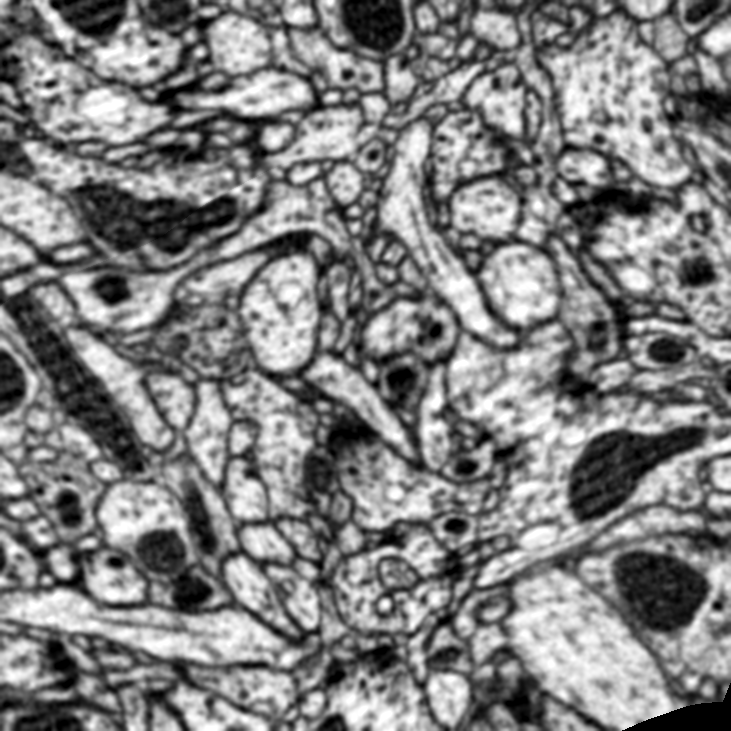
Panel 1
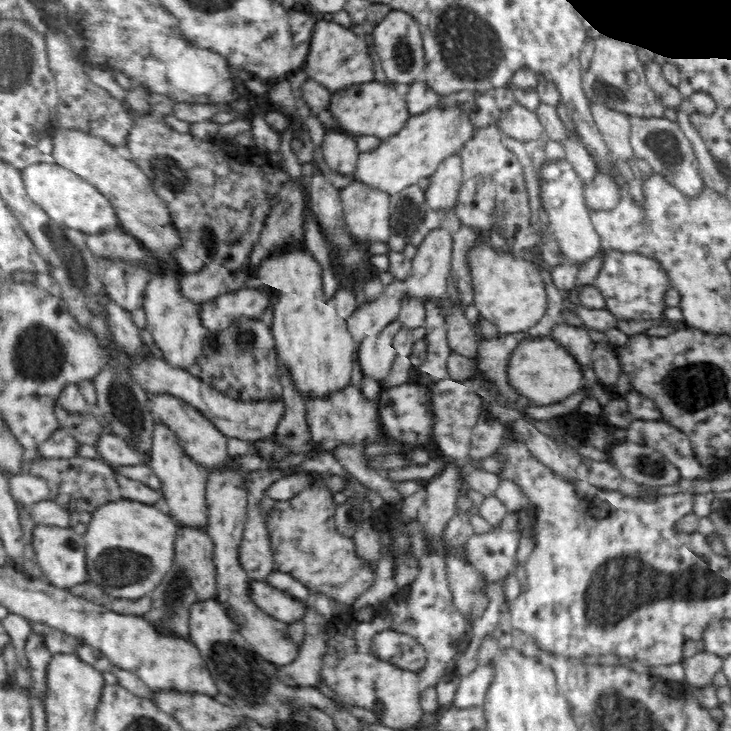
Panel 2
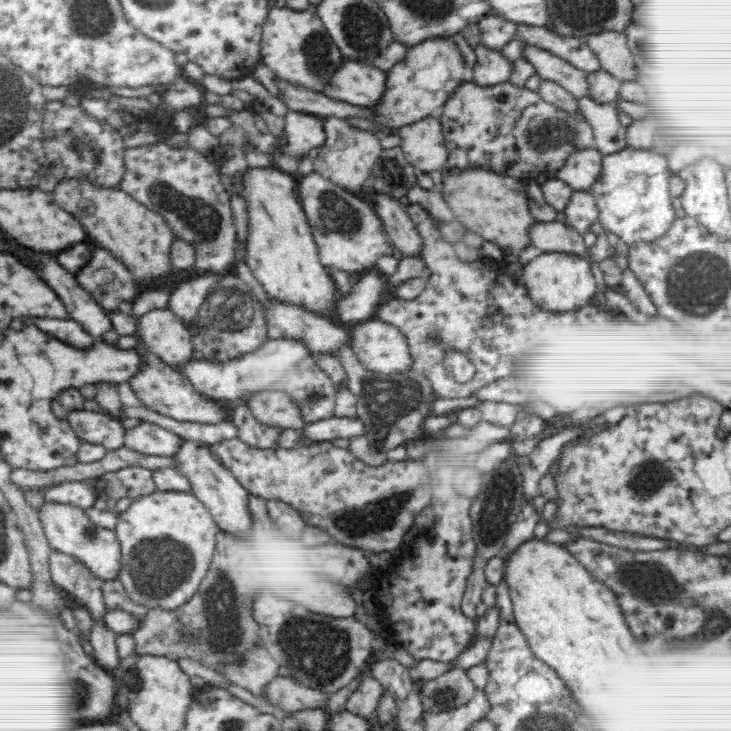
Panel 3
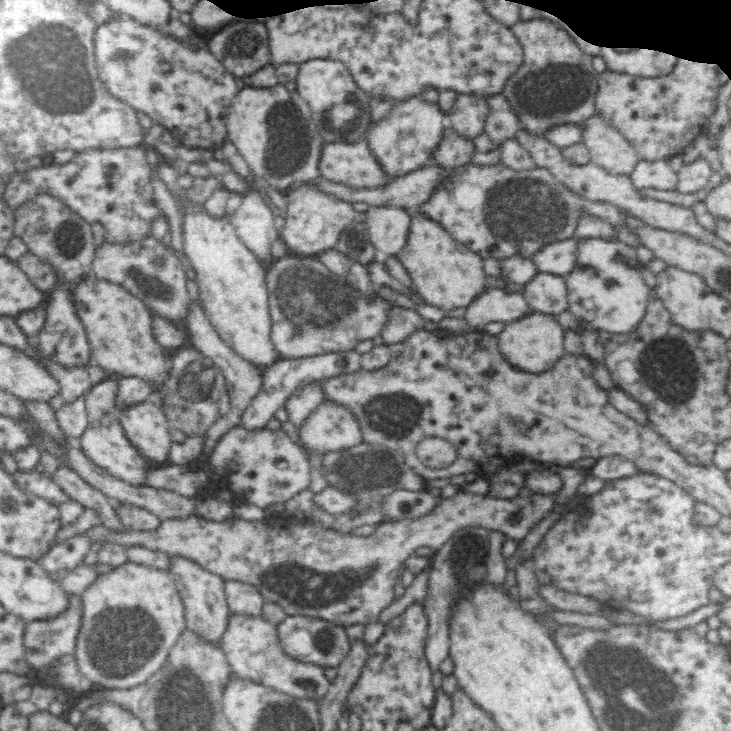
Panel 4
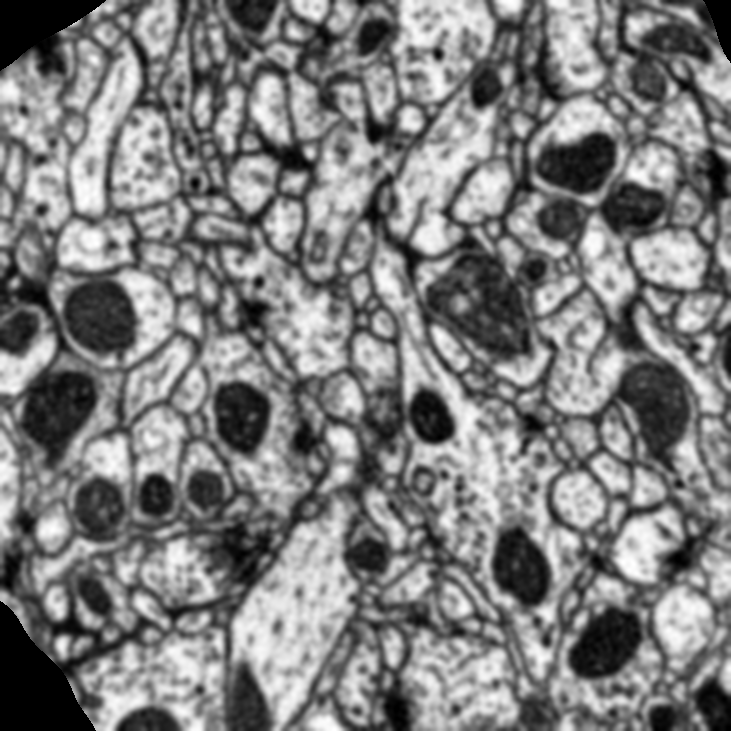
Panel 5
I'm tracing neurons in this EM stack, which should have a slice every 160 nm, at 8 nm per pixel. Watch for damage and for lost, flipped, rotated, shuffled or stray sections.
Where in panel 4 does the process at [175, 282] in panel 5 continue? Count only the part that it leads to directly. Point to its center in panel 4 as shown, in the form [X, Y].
[72, 486]

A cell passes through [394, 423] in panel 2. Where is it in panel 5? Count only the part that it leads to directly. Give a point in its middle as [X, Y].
[374, 364]

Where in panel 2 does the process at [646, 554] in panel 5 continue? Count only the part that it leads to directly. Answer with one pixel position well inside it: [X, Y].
[633, 285]

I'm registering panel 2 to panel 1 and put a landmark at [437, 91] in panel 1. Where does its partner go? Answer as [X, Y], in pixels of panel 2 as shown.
[491, 145]

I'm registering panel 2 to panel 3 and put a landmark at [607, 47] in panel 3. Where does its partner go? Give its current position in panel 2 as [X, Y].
[630, 143]

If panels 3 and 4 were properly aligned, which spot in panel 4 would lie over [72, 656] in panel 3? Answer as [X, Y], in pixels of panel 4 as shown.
[32, 726]

